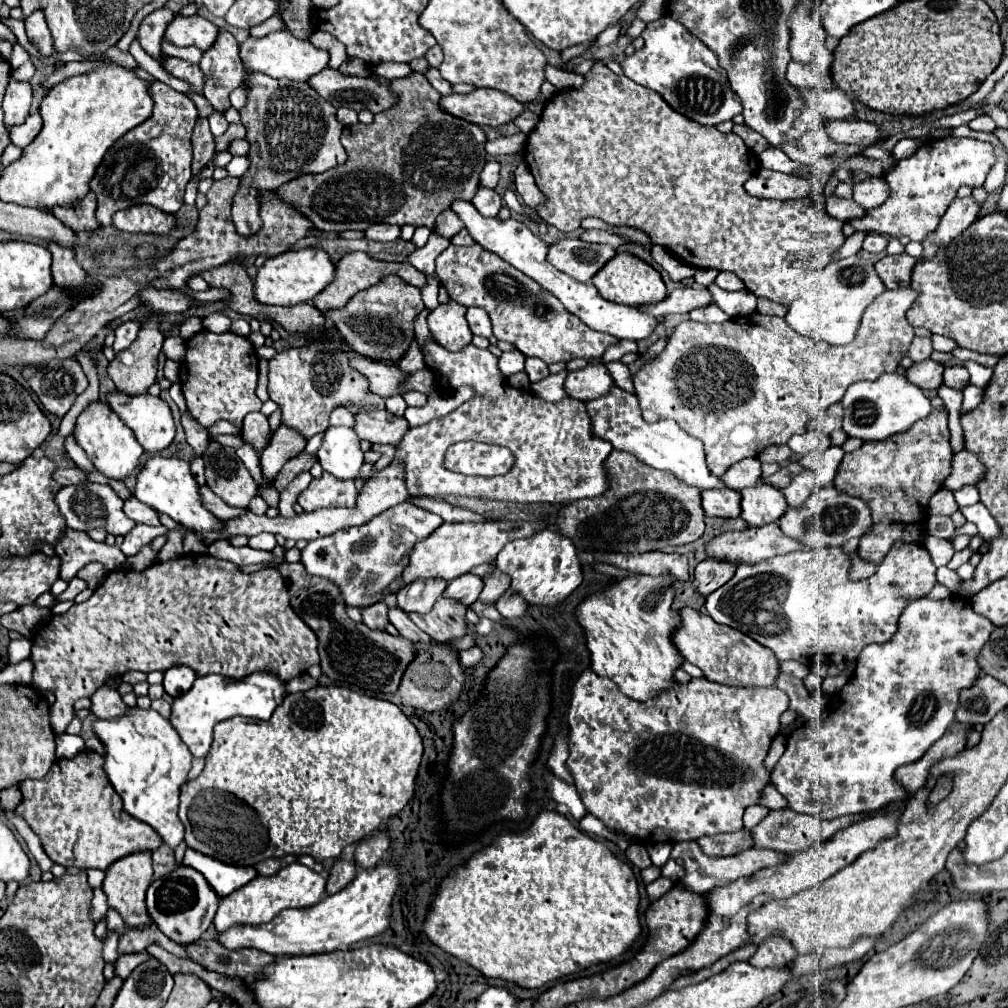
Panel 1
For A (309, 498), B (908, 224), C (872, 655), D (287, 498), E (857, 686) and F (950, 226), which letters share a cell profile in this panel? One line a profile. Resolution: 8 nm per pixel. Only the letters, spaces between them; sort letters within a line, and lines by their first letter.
A
B
C E
D
F

